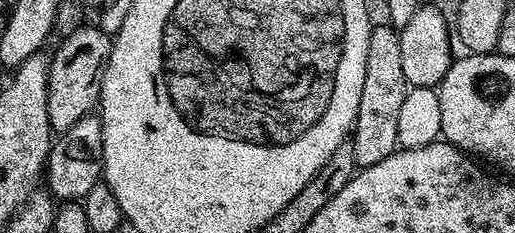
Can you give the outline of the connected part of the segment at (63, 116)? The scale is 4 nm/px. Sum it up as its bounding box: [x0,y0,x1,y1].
[47,25,115,133]

